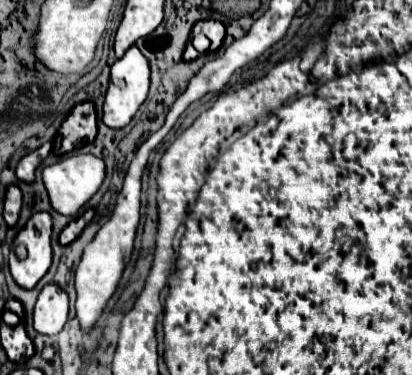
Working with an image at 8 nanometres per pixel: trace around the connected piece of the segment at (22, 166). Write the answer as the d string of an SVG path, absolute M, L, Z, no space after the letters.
M36 150L30 152L30 154L26 154L26 156L18 162L18 166L16 166L16 176L18 176L18 180L22 180L22 182L32 182L38 164L40 164L40 154L38 154Z

